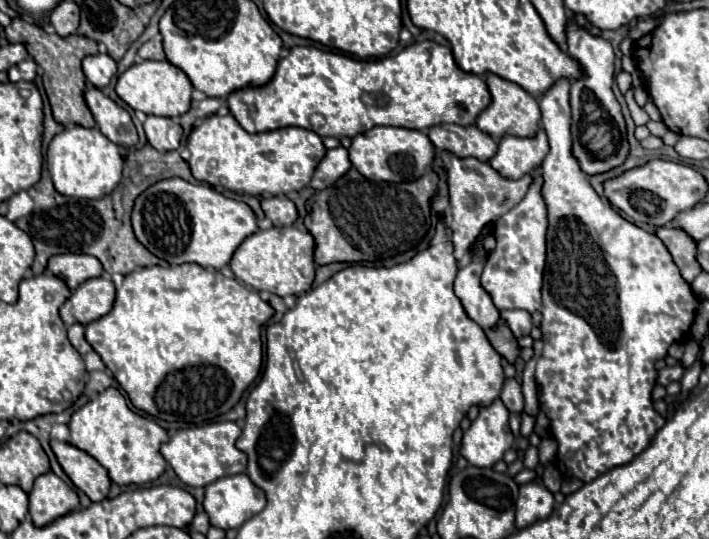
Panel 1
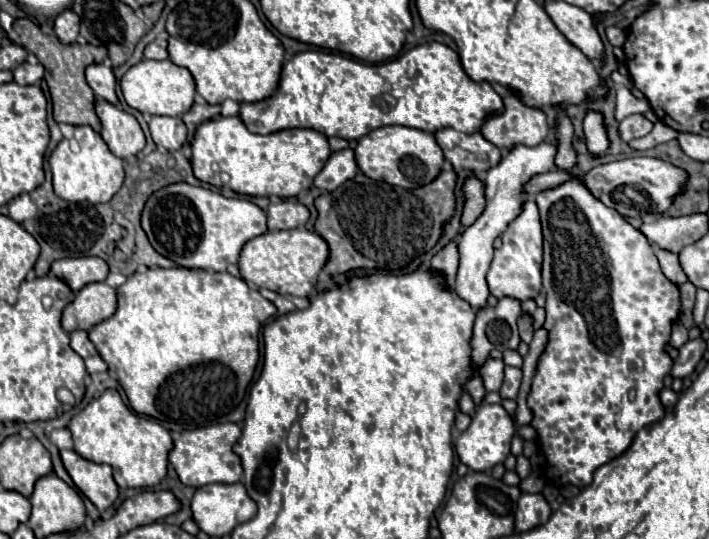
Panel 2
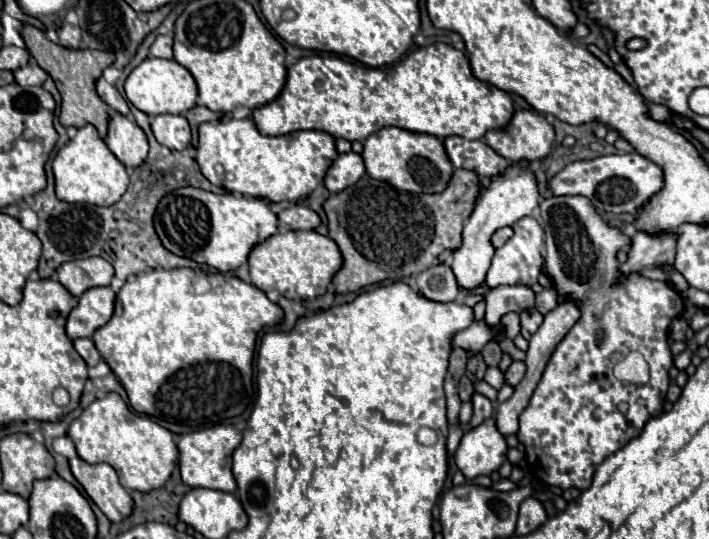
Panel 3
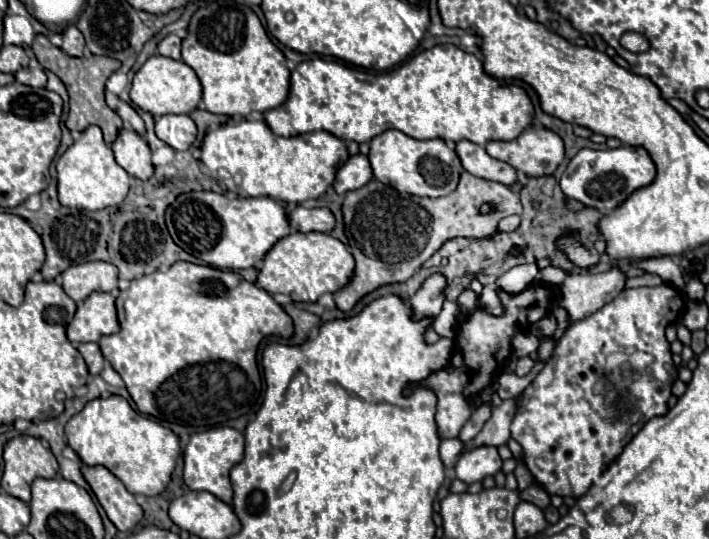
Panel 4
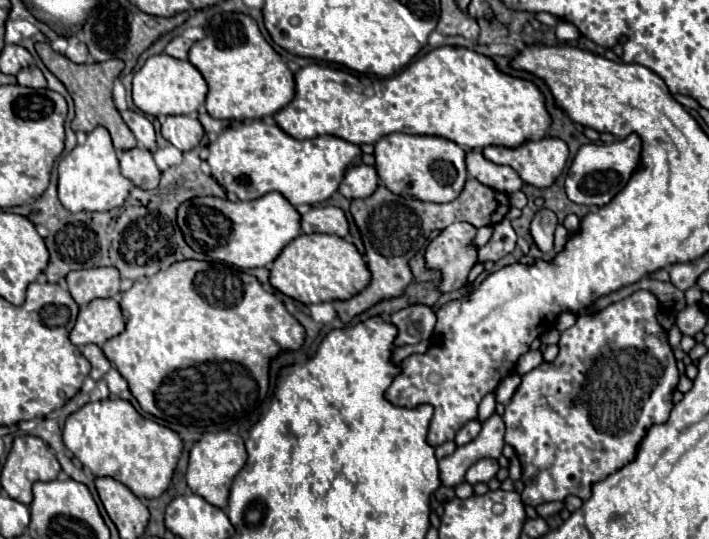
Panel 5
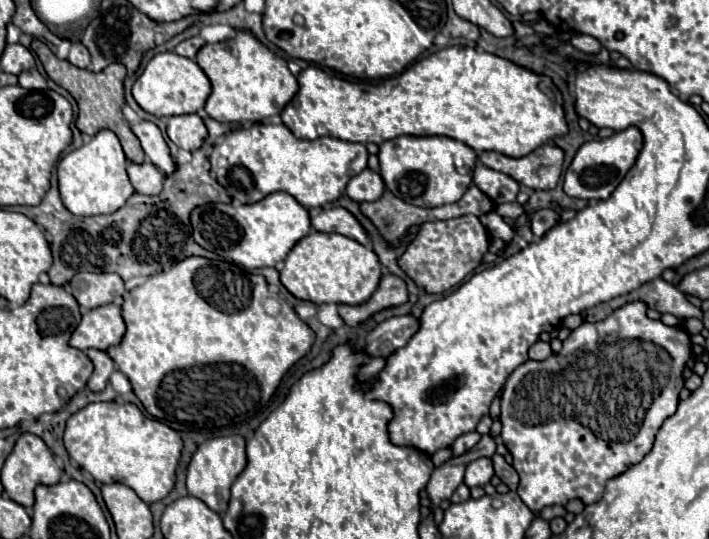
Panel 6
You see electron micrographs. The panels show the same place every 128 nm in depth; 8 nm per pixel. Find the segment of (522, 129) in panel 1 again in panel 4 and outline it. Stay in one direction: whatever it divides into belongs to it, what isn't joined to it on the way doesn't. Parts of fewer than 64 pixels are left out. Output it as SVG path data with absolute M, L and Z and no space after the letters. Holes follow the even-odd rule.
M526 128L516 140L510 142L488 142L486 152L502 162L508 162L516 170L522 170L526 176L552 176L560 162L564 160L564 142L562 138L546 128Z

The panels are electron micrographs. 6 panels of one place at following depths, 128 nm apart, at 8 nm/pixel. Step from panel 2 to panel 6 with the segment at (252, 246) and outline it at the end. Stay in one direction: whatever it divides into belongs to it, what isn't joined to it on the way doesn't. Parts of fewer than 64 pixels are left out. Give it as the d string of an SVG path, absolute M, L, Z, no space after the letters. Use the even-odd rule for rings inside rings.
M312 230L308 236L304 236L290 250L288 258L284 260L284 268L280 270L280 280L288 288L288 292L292 292L300 300L310 300L314 304L328 304L328 302L334 302L334 304L364 304L364 302L370 300L372 292L378 288L380 278L382 278L382 264L370 248L358 244L356 240L352 240L348 236L324 234L324 232L316 232L316 230Z

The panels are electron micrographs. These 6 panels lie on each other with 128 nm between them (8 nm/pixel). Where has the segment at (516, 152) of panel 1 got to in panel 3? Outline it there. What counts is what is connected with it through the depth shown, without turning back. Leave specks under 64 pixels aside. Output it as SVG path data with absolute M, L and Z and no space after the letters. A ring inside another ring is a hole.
M518 162L516 166L508 166L508 170L502 176L492 178L490 186L480 196L472 216L464 224L462 246L458 250L454 250L452 272L462 288L470 290L486 280L486 272L488 272L490 260L494 256L494 248L490 244L490 236L494 234L494 230L514 224L516 220L520 220L524 216L532 216L534 210L538 208L538 200L540 200L540 196L538 196L536 180L534 180L534 174L528 170L528 162ZM520 168L524 168L522 174L520 174Z

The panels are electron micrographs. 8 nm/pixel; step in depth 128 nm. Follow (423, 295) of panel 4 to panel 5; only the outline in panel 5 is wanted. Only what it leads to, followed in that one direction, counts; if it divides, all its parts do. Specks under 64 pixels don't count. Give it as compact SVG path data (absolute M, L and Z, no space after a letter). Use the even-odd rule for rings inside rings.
M408 306L404 310L398 310L390 316L390 322L396 326L398 334L394 340L394 346L406 346L406 344L418 344L422 340L430 340L436 314L428 306Z

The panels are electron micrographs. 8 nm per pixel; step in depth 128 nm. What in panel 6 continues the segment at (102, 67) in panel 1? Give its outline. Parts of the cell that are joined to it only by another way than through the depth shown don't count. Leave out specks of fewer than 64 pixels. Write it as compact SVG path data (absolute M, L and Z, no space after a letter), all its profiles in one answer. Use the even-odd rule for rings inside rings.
M140 122L132 126L132 132L138 136L142 150L146 152L146 158L166 176L176 172L176 162L170 154L170 148L160 132L160 128L152 122Z

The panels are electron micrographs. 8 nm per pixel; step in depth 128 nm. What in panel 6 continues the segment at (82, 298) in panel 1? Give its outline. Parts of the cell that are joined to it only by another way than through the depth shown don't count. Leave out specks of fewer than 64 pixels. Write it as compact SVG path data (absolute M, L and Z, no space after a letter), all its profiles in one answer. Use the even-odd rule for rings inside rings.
M106 304L94 310L88 310L78 328L74 330L70 344L78 350L108 350L110 346L120 344L126 332L120 308L116 304Z

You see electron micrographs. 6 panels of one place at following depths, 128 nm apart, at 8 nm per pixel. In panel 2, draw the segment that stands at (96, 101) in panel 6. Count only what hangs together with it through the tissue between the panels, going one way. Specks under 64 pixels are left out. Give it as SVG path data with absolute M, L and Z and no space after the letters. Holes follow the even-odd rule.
M14 20L12 24L12 30L8 32L8 38L24 48L28 48L30 52L36 54L36 58L40 60L40 64L46 68L46 82L48 82L48 88L50 88L50 96L52 96L52 104L54 104L54 120L60 124L60 122L66 122L66 124L88 124L92 126L96 132L100 132L102 124L94 112L94 92L92 88L88 86L86 78L84 78L84 70L90 66L90 64L96 64L100 60L104 60L108 56L108 50L102 48L102 46L80 46L80 44L60 44L56 38L50 38L50 36L44 36L38 26L34 26L32 22L28 20Z

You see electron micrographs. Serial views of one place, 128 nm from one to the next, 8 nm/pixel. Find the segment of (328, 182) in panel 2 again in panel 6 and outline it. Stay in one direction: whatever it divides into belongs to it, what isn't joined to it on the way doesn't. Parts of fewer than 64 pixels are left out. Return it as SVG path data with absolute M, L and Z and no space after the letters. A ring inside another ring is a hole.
M368 168L362 170L358 176L354 176L346 186L346 194L356 202L374 202L382 196L384 190L386 186L382 176Z

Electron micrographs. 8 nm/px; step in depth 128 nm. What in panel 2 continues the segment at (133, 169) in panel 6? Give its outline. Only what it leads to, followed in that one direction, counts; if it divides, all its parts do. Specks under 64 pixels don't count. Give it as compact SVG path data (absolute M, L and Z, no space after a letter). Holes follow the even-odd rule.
M96 100L96 114L102 122L100 134L112 154L116 154L118 158L128 158L142 152L142 148L146 146L146 138L132 114L116 108L106 100Z

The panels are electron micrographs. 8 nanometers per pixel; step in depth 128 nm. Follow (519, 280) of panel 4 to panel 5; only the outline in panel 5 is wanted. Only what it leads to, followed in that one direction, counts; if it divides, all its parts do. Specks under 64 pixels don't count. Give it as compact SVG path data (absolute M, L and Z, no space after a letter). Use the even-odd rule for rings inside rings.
M540 208L536 212L536 216L532 218L532 224L530 224L530 232L532 232L532 238L534 242L538 244L538 248L542 252L552 252L554 248L554 230L556 230L556 224L558 224L558 218L552 210L546 210L546 208ZM542 218L548 218L546 224L542 222Z

